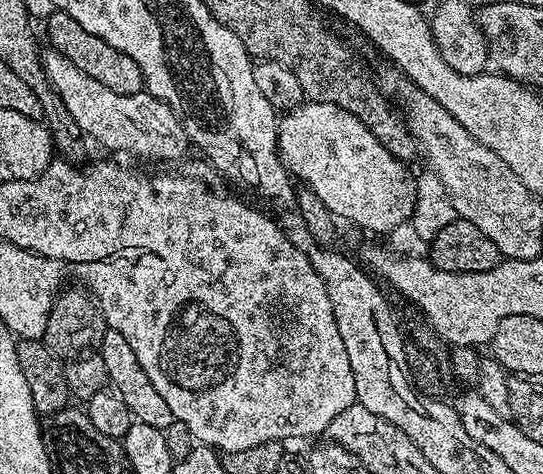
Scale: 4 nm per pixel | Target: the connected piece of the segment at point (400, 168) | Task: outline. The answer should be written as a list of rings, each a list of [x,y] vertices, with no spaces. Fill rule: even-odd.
[[[308,101],[296,109],[289,109],[279,118],[276,143],[280,150],[280,161],[288,169],[289,174],[297,182],[308,186],[310,191],[314,191],[334,218],[341,222],[343,222],[342,220],[349,221],[350,224],[357,225],[360,229],[369,229],[372,233],[392,233],[403,221],[404,224],[411,222],[412,212],[416,206],[416,177],[414,173],[408,170],[409,166],[405,162],[399,161],[394,155],[390,155],[390,151],[386,151],[386,147],[382,147],[382,143],[378,143],[378,139],[374,139],[371,131],[357,117],[350,115],[350,111],[342,111],[342,107],[334,107],[334,103],[318,103],[317,101]]]

